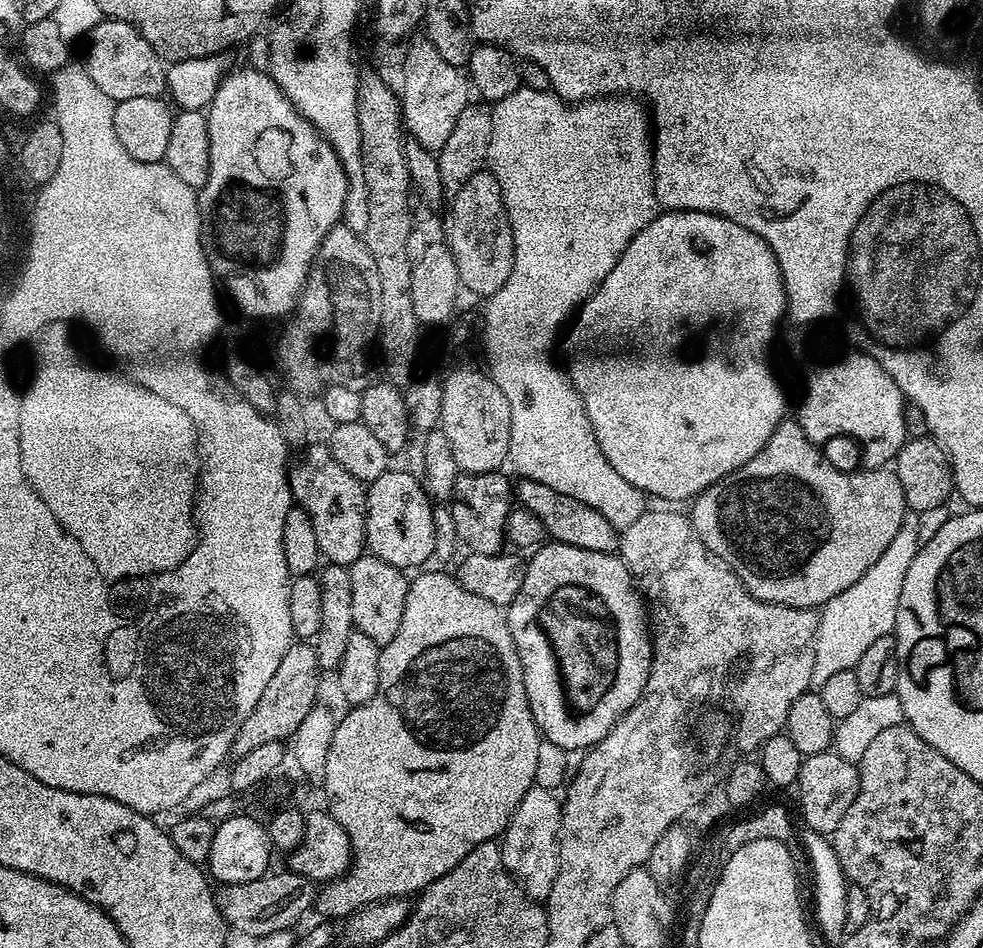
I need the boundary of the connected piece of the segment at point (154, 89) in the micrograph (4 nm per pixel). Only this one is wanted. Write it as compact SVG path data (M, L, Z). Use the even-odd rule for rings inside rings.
M101 19L87 37L88 64L86 71L88 76L113 102L119 102L126 98L150 98L151 96L163 97L167 89L168 69L166 62L142 38L142 34L130 22Z

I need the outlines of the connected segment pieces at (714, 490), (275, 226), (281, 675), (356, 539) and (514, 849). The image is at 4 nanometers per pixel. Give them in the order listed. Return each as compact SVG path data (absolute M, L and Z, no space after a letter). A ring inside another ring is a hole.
M785 418L774 430L774 434L766 442L766 446L750 462L743 464L738 470L731 472L726 478L722 478L717 484L711 484L706 490L699 492L691 501L690 519L698 538L712 551L712 555L717 556L735 570L736 577L743 582L746 590L754 598L765 600L771 604L781 604L791 608L811 608L819 609L821 606L830 602L842 590L849 586L854 586L874 562L882 556L882 550L890 546L894 534L898 534L898 526L902 526L906 513L909 511L906 498L902 494L902 482L898 482L895 471L891 467L870 468L859 470L860 472L843 472L840 468L835 468L828 460L820 457L821 449L807 440L804 431L801 430L799 423L795 419Z
M236 68L228 72L209 102L206 115L208 117L208 133L210 134L210 174L206 178L206 186L198 189L200 231L203 233L210 230L214 240L226 240L226 244L228 244L228 240L236 240L232 244L250 244L250 248L238 246L238 250L244 250L244 252L250 250L248 266L240 264L240 262L232 262L232 268L236 268L236 271L240 272L240 276L244 276L244 272L248 272L248 276L264 276L264 280L268 280L268 284L264 284L264 288L260 288L260 296L264 296L264 300L268 300L268 308L280 308L280 304L284 304L284 296L288 296L288 292L292 292L292 288L301 288L304 284L308 268L314 263L320 243L324 241L326 234L331 228L341 223L344 203L346 202L346 190L348 189L348 179L344 173L344 167L338 154L328 145L328 141L292 105L288 95L277 86L267 71L259 72L256 68L240 68L238 70Z
M293 642L290 650L286 650L286 658L282 658L282 662L278 666L278 670L274 670L274 678L270 678L266 690L262 690L262 698L258 698L258 706L254 706L239 721L236 729L236 737L232 743L231 755L233 757L242 754L250 754L250 750L254 750L254 746L263 746L266 742L288 742L293 739L298 726L306 719L306 714L318 704L316 698L316 687L319 686L320 680L316 677L318 673L318 661L316 659L316 649L308 642Z
M313 443L300 461L291 465L288 485L292 487L293 501L308 512L318 540L321 557L329 564L351 566L359 556L365 555L366 502L365 481L354 478L346 466L332 456L332 449L323 443ZM313 447L313 448L312 448ZM312 448L312 449L311 449Z
M534 786L522 798L518 810L510 818L504 828L502 839L499 841L502 862L506 870L516 877L516 883L534 902L547 901L550 890L554 886L554 878L558 878L558 862L560 861L560 823L564 817L562 800L553 789L544 789Z

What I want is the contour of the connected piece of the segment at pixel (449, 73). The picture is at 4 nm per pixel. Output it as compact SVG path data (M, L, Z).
M427 38L413 39L408 53L402 59L402 115L404 127L411 139L417 140L426 150L439 153L458 122L458 114L470 102L470 81L459 67L450 65Z

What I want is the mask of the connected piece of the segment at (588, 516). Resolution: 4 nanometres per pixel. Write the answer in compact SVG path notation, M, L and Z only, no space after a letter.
M521 479L519 483L514 488L514 496L519 507L533 512L542 522L545 533L553 541L578 546L582 550L611 553L617 551L618 529L606 522L606 518L598 514L594 506L586 506L586 502L578 502L578 498L570 498L570 494L562 494L537 480Z

